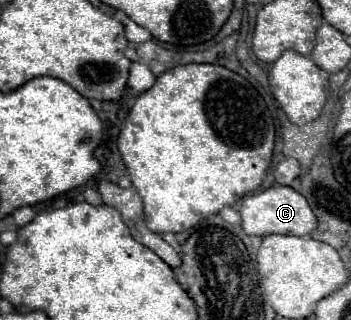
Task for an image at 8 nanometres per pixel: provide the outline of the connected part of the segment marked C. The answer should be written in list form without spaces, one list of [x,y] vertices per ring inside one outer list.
[[[272,186],[262,192],[246,194],[242,198],[242,230],[250,236],[268,236],[268,234],[294,234],[304,236],[316,228],[316,216],[306,202],[306,198],[292,190],[290,186]]]

